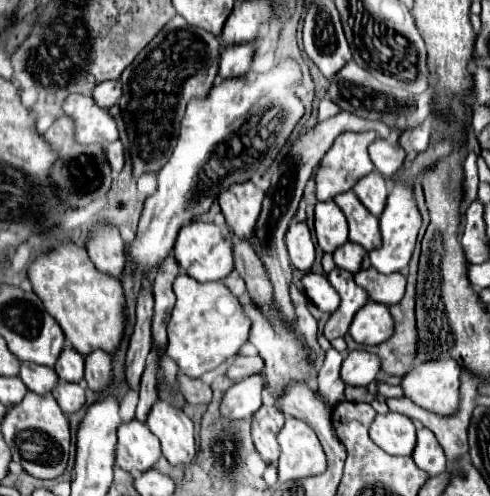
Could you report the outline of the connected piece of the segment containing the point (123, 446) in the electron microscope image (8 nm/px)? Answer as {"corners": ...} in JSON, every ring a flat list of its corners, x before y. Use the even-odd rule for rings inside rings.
{"corners":[[129,420,117,428,115,464,131,474,145,472,161,456,161,446,145,422]]}

